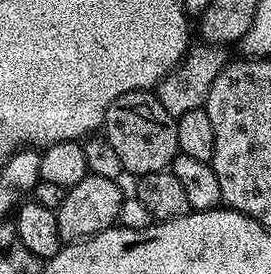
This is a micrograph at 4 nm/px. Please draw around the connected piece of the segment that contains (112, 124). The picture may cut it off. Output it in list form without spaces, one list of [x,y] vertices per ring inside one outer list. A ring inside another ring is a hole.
[[[153,91],[129,92],[120,94],[120,98],[108,106],[104,135],[112,150],[116,150],[116,155],[120,157],[123,173],[130,175],[131,172],[131,177],[137,178],[144,174],[165,172],[173,165],[174,157],[179,155],[177,125],[176,117],[160,106]]]

